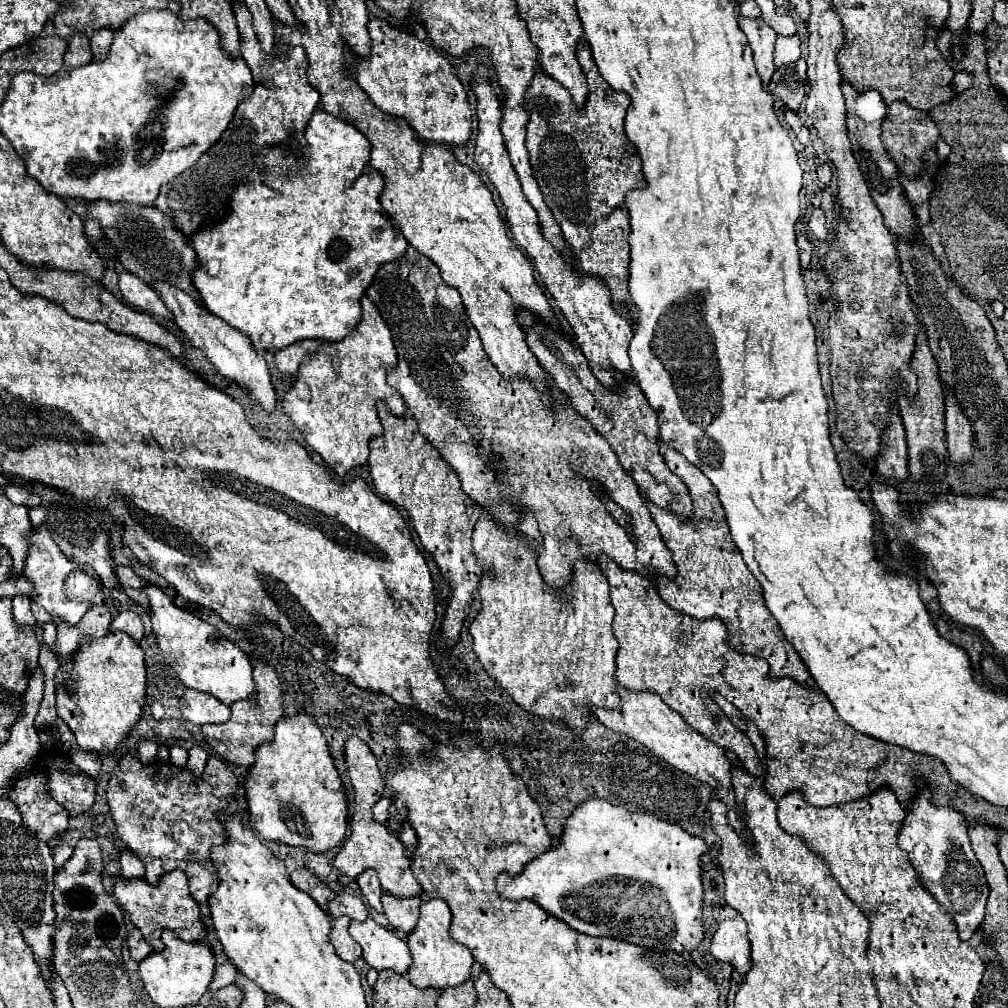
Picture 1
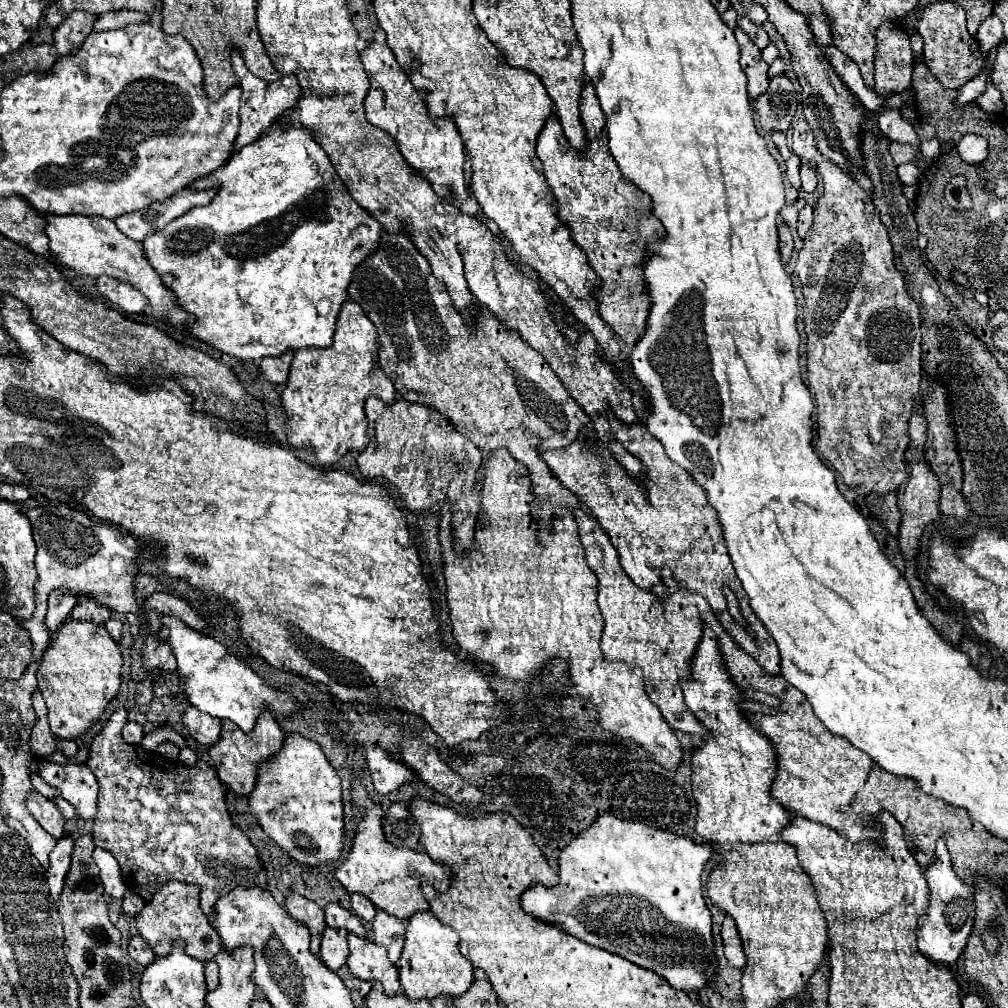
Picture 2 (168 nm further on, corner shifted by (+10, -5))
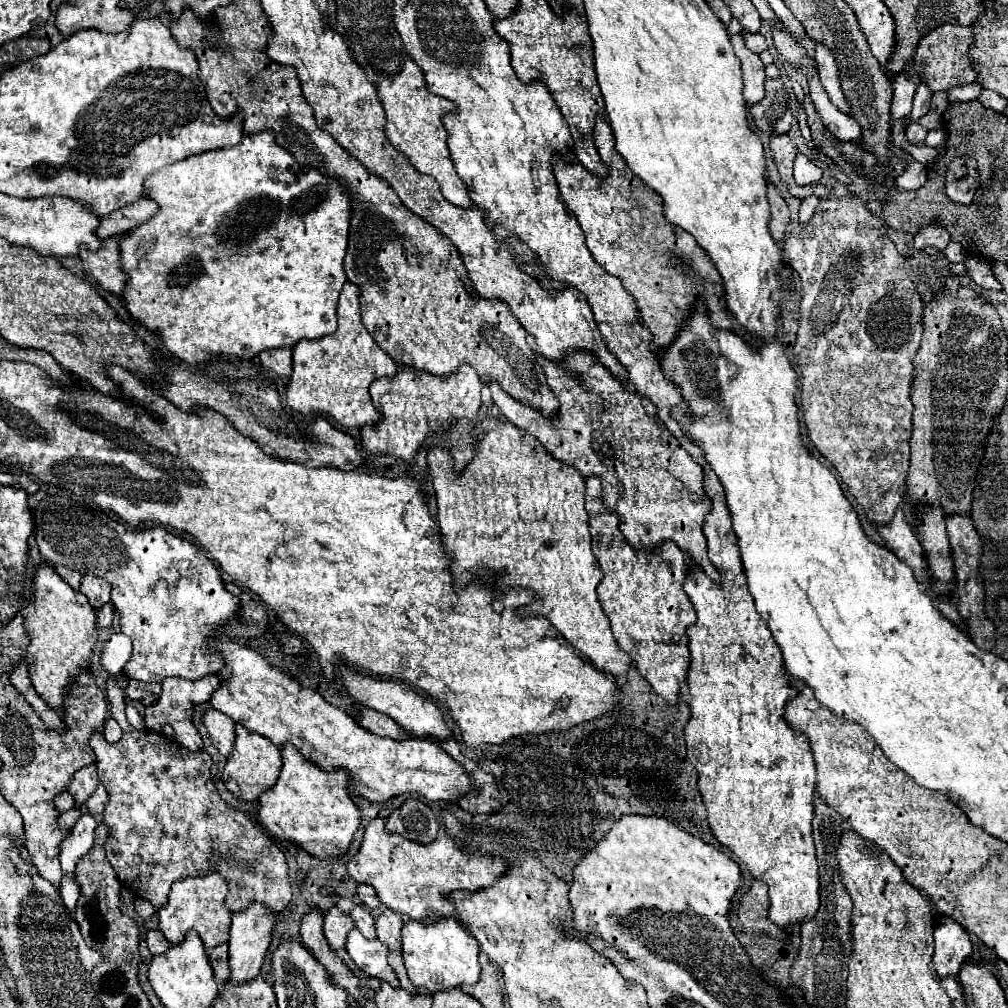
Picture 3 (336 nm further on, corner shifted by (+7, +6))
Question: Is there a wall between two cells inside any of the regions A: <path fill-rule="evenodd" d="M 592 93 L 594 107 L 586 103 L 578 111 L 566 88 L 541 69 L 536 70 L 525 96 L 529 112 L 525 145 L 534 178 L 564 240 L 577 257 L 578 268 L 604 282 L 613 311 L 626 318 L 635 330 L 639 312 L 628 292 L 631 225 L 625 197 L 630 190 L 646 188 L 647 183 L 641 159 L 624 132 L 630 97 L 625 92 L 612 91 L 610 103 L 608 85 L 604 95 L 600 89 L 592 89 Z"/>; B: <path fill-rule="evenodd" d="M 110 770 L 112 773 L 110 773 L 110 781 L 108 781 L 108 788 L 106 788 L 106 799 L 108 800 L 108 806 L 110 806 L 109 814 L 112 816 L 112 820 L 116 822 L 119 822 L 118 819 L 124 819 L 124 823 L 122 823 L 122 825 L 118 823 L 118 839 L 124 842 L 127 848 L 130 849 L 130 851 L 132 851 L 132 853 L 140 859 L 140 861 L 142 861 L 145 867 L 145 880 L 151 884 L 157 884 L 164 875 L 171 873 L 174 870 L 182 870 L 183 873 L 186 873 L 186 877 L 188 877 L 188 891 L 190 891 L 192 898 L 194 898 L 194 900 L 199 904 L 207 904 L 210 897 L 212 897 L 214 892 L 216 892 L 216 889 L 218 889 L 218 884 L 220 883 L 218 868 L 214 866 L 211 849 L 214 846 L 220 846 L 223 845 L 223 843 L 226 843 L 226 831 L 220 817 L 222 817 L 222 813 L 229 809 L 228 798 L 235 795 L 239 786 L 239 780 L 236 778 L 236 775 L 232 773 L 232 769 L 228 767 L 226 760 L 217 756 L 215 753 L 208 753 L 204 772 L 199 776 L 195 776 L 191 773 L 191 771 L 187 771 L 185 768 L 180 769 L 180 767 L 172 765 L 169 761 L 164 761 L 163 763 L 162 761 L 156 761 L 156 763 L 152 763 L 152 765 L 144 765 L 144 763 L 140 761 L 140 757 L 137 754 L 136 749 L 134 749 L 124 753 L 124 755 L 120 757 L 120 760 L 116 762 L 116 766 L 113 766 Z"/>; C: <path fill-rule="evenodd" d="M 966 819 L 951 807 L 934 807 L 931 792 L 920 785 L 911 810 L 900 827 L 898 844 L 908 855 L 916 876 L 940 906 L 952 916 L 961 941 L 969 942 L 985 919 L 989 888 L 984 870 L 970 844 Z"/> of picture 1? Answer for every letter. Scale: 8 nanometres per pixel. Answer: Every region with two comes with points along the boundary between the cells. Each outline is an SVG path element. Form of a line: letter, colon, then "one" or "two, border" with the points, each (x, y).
A: one
B: one
C: one

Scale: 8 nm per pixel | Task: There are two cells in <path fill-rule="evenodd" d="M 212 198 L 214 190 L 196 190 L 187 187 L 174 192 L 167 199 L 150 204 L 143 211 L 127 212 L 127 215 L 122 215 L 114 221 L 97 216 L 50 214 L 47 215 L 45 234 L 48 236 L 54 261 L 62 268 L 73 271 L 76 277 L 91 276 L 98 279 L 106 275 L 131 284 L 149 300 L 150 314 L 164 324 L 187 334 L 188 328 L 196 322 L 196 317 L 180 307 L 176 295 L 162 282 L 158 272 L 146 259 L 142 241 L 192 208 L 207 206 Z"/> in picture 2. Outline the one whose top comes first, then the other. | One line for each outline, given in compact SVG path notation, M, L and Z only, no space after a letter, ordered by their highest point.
M183 188L167 199L150 204L143 211L127 212L127 215L114 219L114 223L122 234L135 242L142 242L192 208L207 206L212 198L214 198L214 190Z
M50 214L47 215L45 234L48 236L54 261L62 268L73 271L76 277L91 276L98 279L106 275L131 284L149 300L150 314L184 334L196 322L196 317L180 307L176 295L165 286L158 272L148 262L142 242L135 242L122 234L114 221L97 216Z

